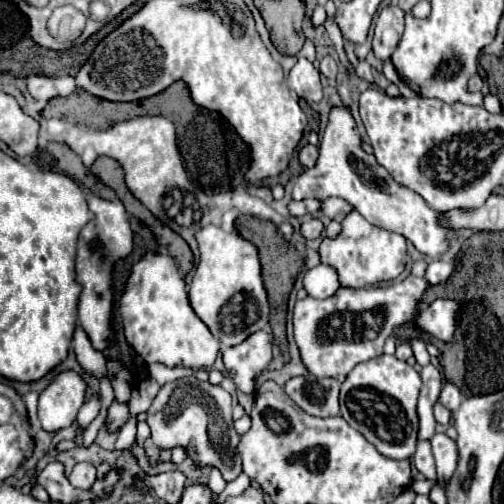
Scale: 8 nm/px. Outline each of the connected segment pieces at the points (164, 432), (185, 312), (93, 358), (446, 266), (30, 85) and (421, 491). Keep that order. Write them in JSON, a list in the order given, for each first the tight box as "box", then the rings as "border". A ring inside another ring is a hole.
[{"box":[149,377,243,481],"border":[[[183,377],[163,385],[149,407],[149,427],[151,439],[159,449],[171,451],[183,447],[195,467],[215,467],[225,481],[233,481],[243,471],[237,449],[239,433],[235,431],[231,417],[231,395],[223,387],[203,383],[195,377]],[[211,425],[215,425],[215,441],[211,439]]]},{"box":[115,253,219,369],"border":[[[147,253],[139,263],[133,265],[129,281],[127,281],[127,289],[117,301],[115,321],[123,329],[127,343],[135,347],[135,351],[145,359],[147,365],[149,363],[163,363],[167,367],[211,369],[215,359],[217,359],[219,341],[211,335],[207,325],[191,309],[189,297],[187,297],[187,291],[185,291],[185,281],[179,277],[175,261],[165,253]]]},{"box":[73,327,107,379],"border":[[[77,327],[75,335],[73,335],[73,349],[77,355],[79,365],[85,369],[87,375],[93,375],[97,379],[101,379],[103,375],[107,375],[107,367],[105,367],[105,357],[101,351],[95,351],[91,347],[91,341],[87,337],[87,333]]]},{"box":[425,259,453,285],"border":[[[435,259],[429,263],[425,279],[429,281],[429,285],[437,285],[449,279],[449,275],[453,273],[453,263],[451,261],[443,261],[443,259]]]},{"box":[27,75,57,103],"border":[[[35,75],[35,77],[27,77],[27,91],[31,93],[31,97],[35,97],[37,101],[47,103],[51,97],[57,95],[55,89],[51,89],[51,77],[45,75]]]},{"box":[411,477,433,495],"border":[[[417,477],[417,479],[413,479],[413,483],[411,483],[411,489],[413,489],[417,495],[427,495],[427,493],[431,491],[431,487],[433,487],[433,481],[429,481],[429,479],[425,479],[425,477]]]}]

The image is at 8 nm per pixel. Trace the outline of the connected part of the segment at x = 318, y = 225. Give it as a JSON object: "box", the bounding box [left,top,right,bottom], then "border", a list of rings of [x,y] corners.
{"box":[301,219,325,240],"border":[[[311,219],[309,223],[303,223],[303,225],[301,225],[301,235],[303,235],[305,239],[313,240],[319,237],[324,229],[325,227],[322,225],[322,222]]]}

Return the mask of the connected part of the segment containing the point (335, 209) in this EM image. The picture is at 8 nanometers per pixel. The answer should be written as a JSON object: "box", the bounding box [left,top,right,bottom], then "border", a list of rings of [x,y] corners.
{"box":[321,197,353,221],"border":[[[331,197],[331,199],[323,199],[321,201],[321,211],[333,219],[333,221],[343,221],[345,215],[351,211],[353,207],[345,201],[345,199],[339,199],[339,197]]]}

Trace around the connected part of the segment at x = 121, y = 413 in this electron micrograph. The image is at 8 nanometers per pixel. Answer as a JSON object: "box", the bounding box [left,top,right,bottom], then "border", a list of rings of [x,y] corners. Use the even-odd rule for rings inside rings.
{"box":[104,399,129,433],"border":[[[114,399],[104,421],[105,429],[109,433],[117,433],[127,423],[127,419],[129,419],[129,405]]]}

